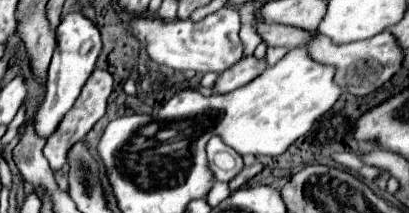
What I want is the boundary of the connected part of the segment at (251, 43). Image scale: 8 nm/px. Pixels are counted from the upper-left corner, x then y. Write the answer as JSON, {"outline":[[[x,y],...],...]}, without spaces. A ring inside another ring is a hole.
{"outline":[[[242,21],[242,29],[240,29],[240,39],[244,43],[244,57],[250,57],[254,53],[254,49],[258,47],[258,43],[262,41],[260,35],[252,29],[250,21]]]}

